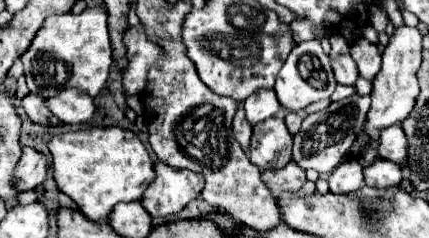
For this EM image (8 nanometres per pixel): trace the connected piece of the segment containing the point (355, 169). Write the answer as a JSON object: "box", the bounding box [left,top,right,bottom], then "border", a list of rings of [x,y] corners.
{"box":[328,160,364,194],"border":[[[346,160],[330,174],[328,182],[330,182],[330,192],[334,192],[334,194],[350,194],[350,192],[364,186],[362,166],[358,162],[354,162],[354,160]]]}

